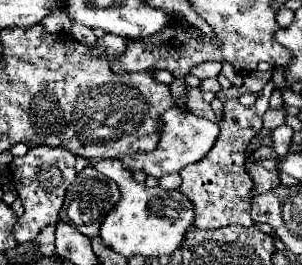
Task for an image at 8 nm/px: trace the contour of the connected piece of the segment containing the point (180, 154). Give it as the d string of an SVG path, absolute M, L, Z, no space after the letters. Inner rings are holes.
M169 109L163 113L163 131L161 131L161 141L159 147L147 155L133 155L133 157L121 157L121 163L129 171L145 171L147 175L161 177L165 173L177 173L183 167L201 161L211 147L215 145L219 135L219 125L197 117L193 113L183 113L179 109Z

